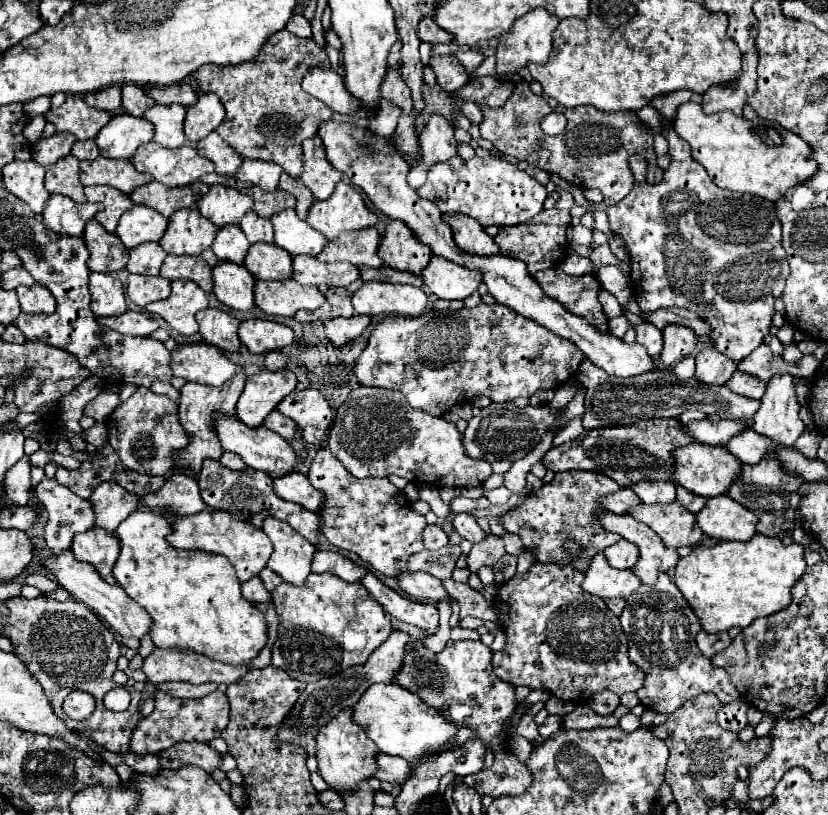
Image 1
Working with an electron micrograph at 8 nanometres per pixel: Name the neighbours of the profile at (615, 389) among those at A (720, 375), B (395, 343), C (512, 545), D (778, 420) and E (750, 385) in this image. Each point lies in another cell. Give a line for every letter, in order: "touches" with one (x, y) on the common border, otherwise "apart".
A: touches (708, 383)
B: touches (578, 368)
C: apart
D: touches (755, 412)
E: touches (741, 394)

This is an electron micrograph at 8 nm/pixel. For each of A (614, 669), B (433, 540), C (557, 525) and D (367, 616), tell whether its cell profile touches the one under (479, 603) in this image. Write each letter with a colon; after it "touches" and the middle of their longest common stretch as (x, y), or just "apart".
A: touches (495, 611)
B: apart
C: apart
D: apart

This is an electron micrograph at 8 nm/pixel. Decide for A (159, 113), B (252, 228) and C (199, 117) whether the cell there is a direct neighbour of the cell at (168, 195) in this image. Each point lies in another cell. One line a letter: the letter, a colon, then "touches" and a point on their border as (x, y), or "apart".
A: apart
B: apart
C: apart

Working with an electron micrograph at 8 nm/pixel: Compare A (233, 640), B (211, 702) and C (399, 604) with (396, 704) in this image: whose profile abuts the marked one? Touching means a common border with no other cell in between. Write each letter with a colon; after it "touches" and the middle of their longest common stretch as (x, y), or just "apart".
A: apart
B: apart
C: apart

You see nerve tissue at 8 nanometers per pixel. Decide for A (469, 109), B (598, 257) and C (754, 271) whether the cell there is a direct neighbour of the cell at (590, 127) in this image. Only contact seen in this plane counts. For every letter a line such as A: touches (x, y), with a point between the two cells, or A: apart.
A: touches (481, 114)
B: apart
C: touches (624, 197)

